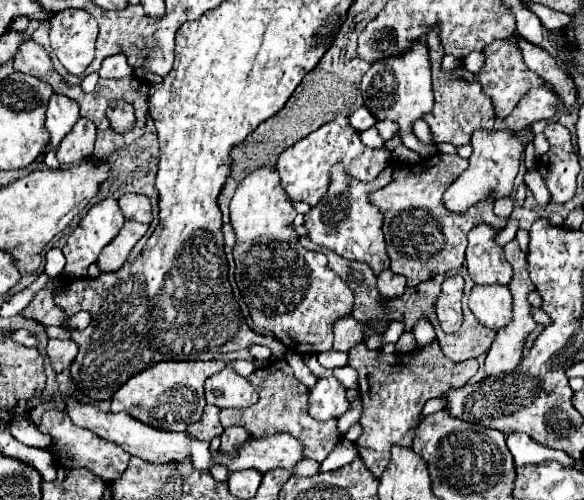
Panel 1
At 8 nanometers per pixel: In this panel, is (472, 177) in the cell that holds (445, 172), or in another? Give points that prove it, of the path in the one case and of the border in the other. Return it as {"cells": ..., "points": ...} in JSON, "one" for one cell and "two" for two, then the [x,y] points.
{"cells":"two","points":[[468,159],[468,168],[450,185],[450,187],[448,187],[448,189],[446,189],[446,192],[443,196],[443,200]]}

